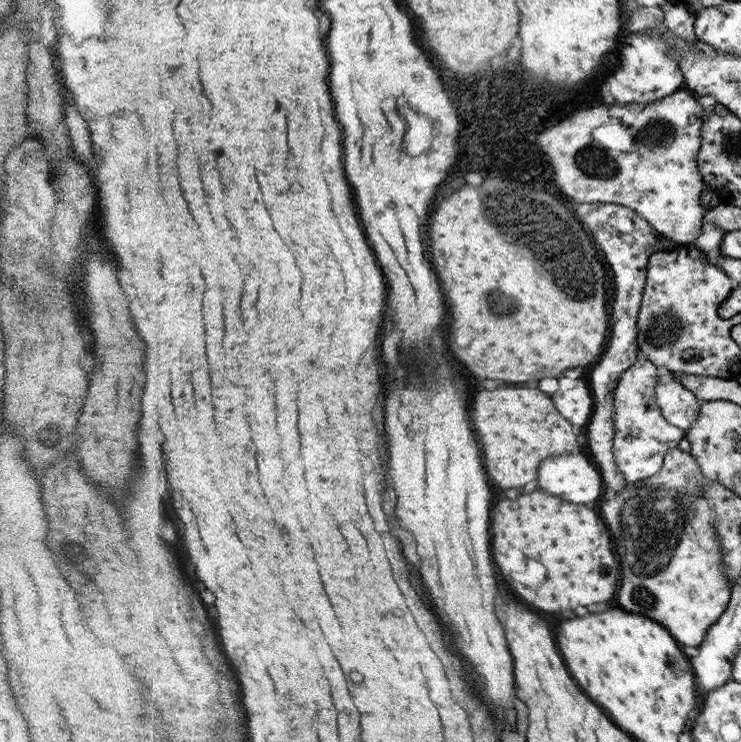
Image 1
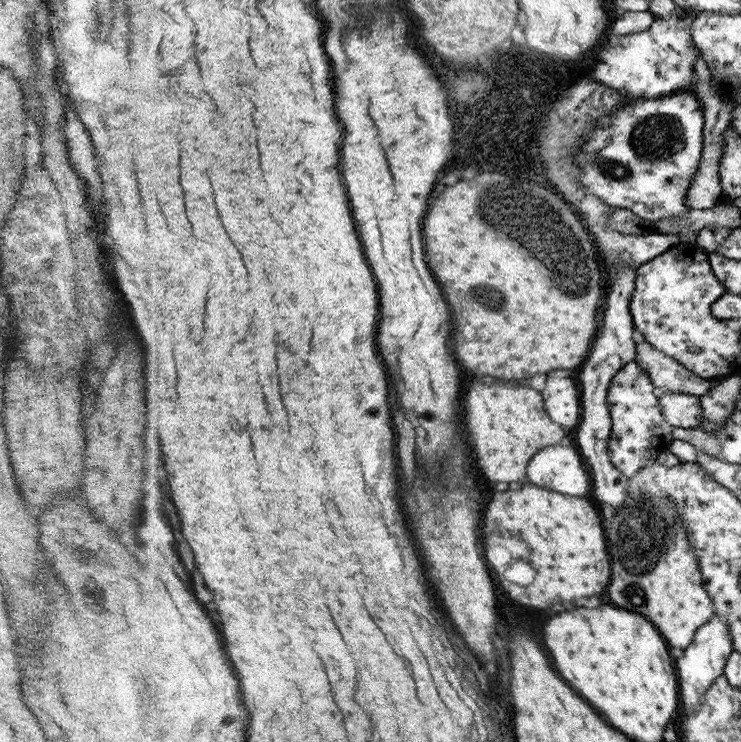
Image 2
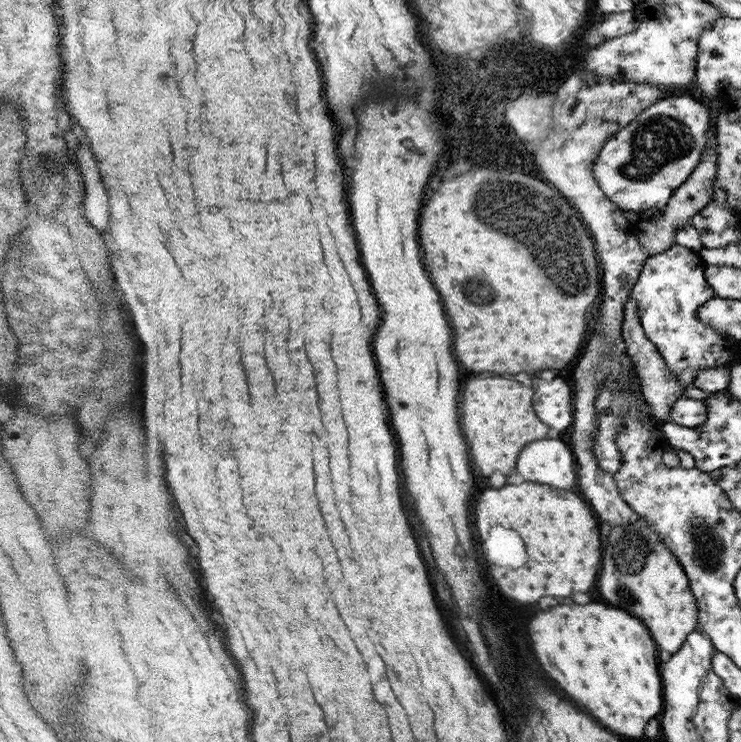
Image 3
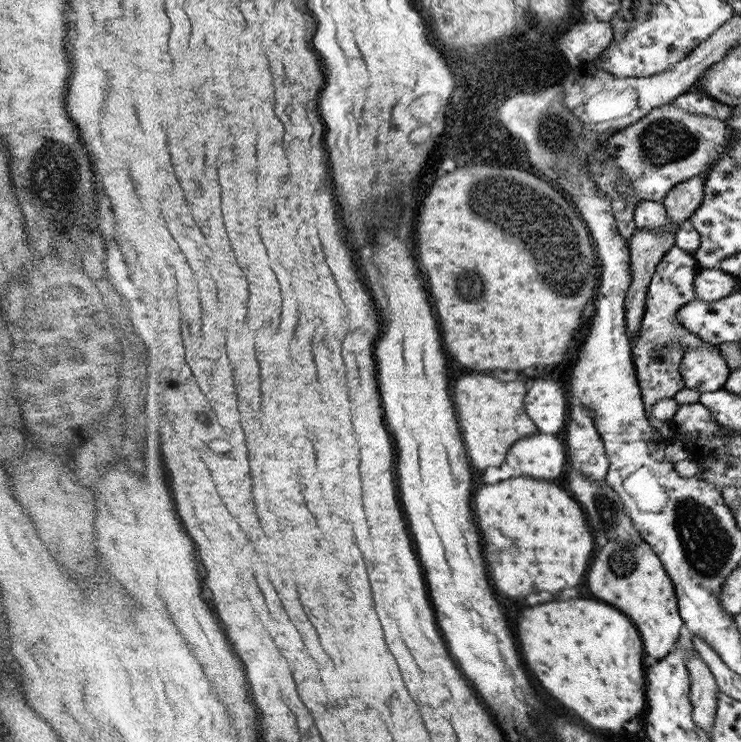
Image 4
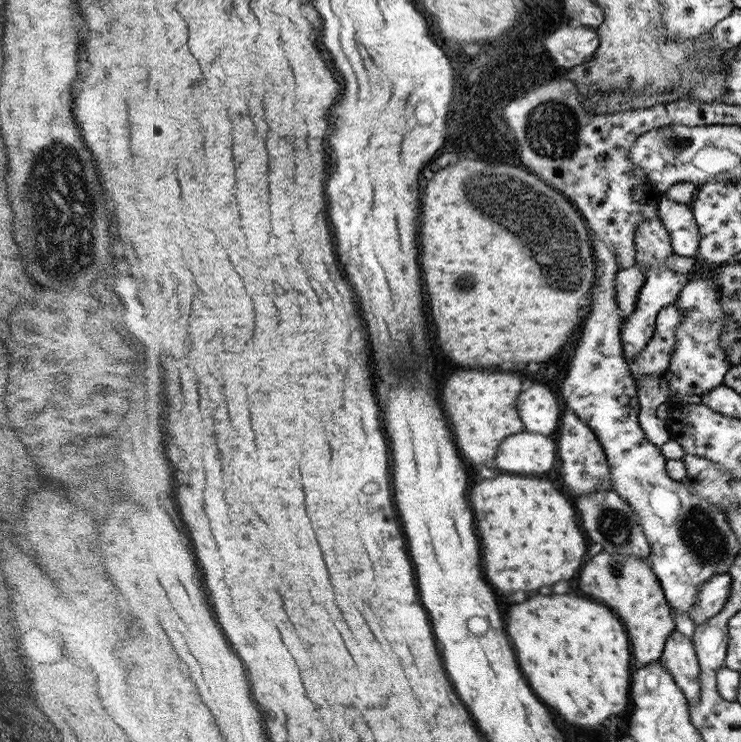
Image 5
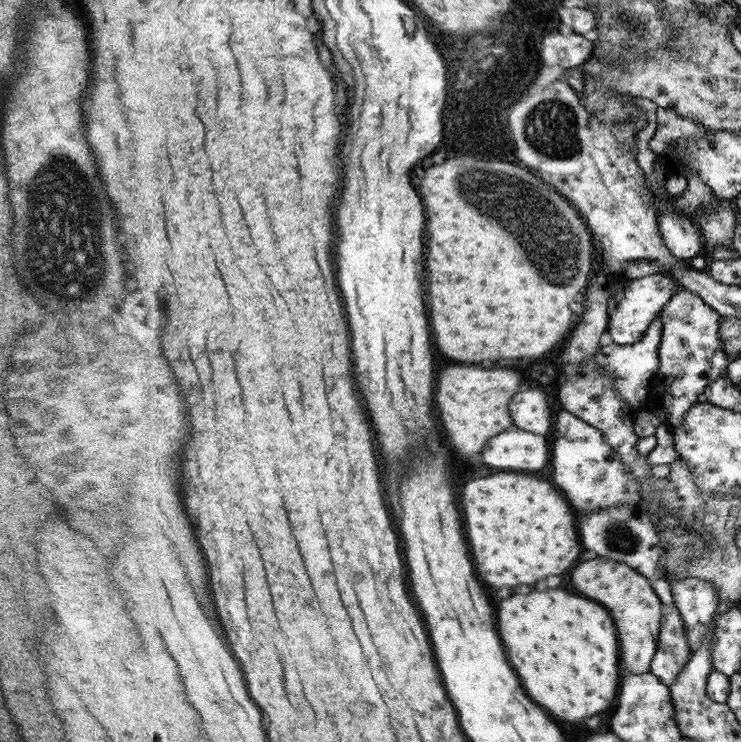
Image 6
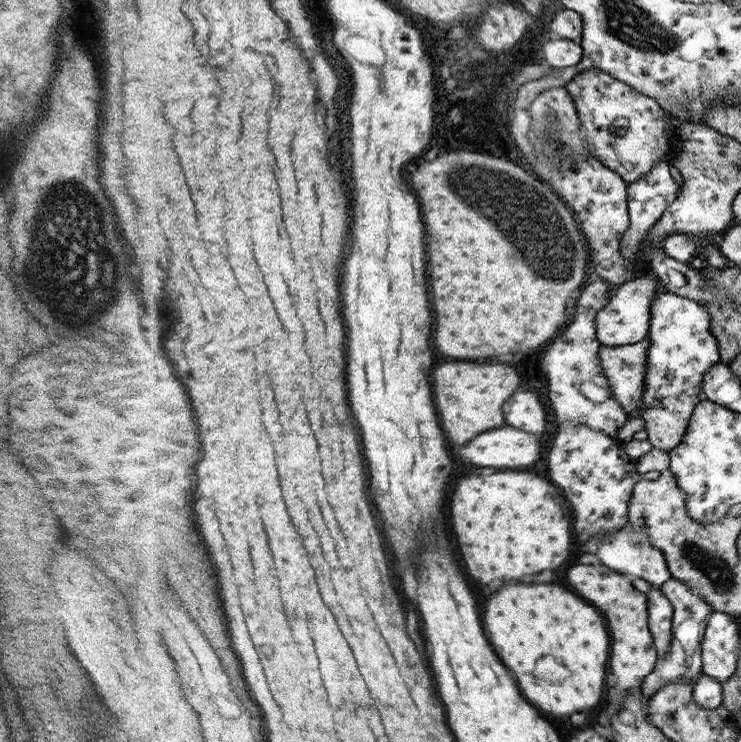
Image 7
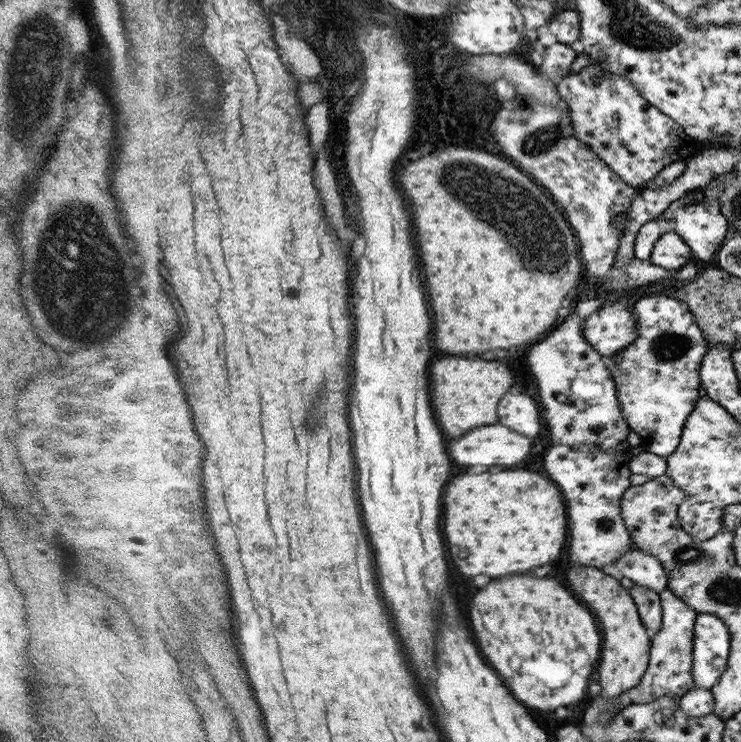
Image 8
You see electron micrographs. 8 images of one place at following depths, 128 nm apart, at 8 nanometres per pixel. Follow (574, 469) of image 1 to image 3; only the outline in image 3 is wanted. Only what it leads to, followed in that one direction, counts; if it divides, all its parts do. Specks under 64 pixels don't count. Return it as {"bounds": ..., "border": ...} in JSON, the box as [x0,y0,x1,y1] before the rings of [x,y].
{"bounds":[516,438,576,490],"border":[[[556,438],[528,443],[519,454],[516,472],[530,482],[572,490],[576,486],[572,451]]]}

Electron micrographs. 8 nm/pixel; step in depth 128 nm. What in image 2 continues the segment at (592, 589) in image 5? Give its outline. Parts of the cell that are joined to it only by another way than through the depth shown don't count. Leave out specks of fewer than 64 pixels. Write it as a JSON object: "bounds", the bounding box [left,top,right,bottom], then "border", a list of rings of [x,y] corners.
{"bounds":[608,496,716,648],"border":[[[640,496],[636,500],[629,500],[621,510],[616,524],[612,524],[612,530],[608,530],[608,552],[612,552],[612,588],[608,588],[608,598],[618,608],[648,616],[662,633],[668,648],[688,648],[694,642],[694,633],[698,628],[716,614],[712,599],[703,587],[699,560],[695,548],[689,544],[681,516],[672,502],[668,501],[668,497],[664,496]]]}

